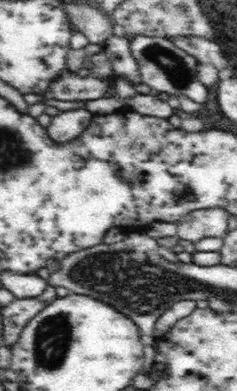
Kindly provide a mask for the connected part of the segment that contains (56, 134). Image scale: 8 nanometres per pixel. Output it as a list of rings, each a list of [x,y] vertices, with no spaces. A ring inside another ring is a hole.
[[[84,108],[62,111],[52,117],[47,132],[55,142],[66,144],[86,130],[94,115]]]

